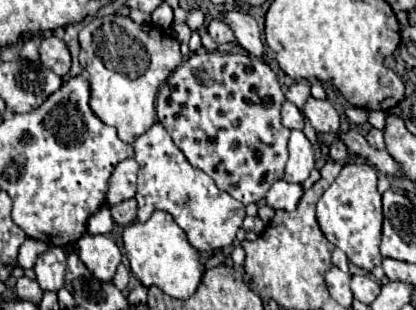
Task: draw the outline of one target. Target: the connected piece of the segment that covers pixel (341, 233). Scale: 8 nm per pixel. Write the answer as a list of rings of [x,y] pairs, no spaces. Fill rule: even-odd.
[[[345,164],[337,180],[325,190],[316,205],[316,219],[321,232],[331,244],[341,248],[349,262],[371,272],[381,264],[381,194],[377,192],[377,172],[369,164]]]

